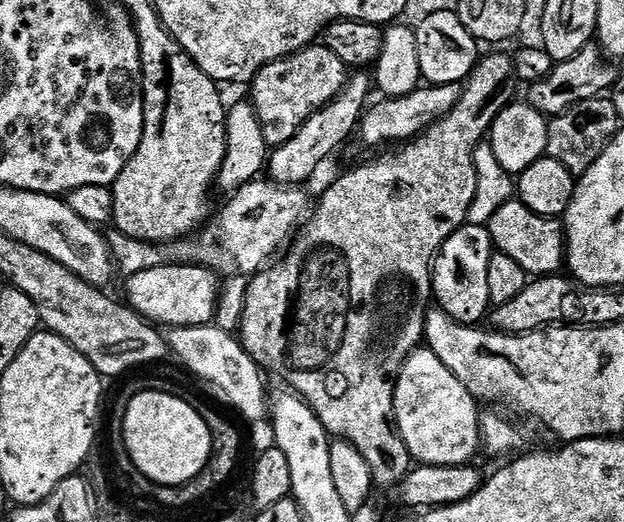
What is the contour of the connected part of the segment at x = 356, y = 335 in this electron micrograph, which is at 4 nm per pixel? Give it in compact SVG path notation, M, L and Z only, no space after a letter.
M492 50L489 56L481 55L478 63L472 70L463 85L460 101L448 114L436 124L425 128L419 137L405 143L397 152L389 156L380 156L361 168L352 168L345 176L340 176L320 196L320 201L315 201L310 215L304 221L299 232L291 241L290 247L275 262L268 265L262 271L256 273L248 281L248 293L246 294L246 310L242 314L242 322L238 329L238 339L244 349L249 352L260 365L261 369L277 372L285 380L287 387L300 396L316 411L316 417L322 422L324 429L333 437L341 440L349 440L366 462L370 462L372 471L372 483L377 489L395 489L408 477L414 467L411 454L408 453L406 442L402 442L402 434L396 428L396 411L394 410L394 394L396 393L396 380L400 377L402 366L406 358L424 340L424 319L430 311L432 295L432 261L436 259L436 252L454 230L464 225L468 218L470 202L474 202L474 190L476 189L476 171L472 165L472 156L476 148L489 135L496 115L508 107L512 96L512 84L516 71L512 65L511 55L503 56L503 51Z

